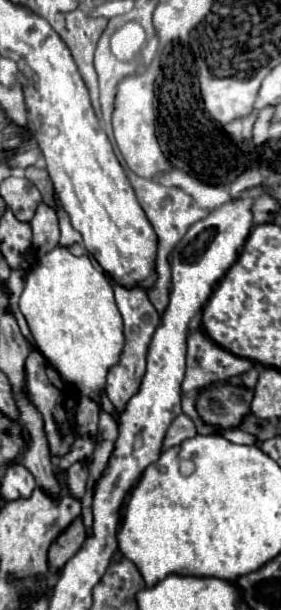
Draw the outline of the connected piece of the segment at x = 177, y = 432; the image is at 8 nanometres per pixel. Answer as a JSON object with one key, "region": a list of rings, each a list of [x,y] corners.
{"region":[[[182,413],[182,415],[178,415],[178,417],[172,421],[172,425],[168,427],[166,437],[164,437],[162,451],[170,449],[170,447],[174,447],[174,445],[180,445],[182,441],[186,441],[186,439],[190,439],[190,437],[194,437],[194,435],[196,435],[196,427],[194,427],[192,419]]]}

